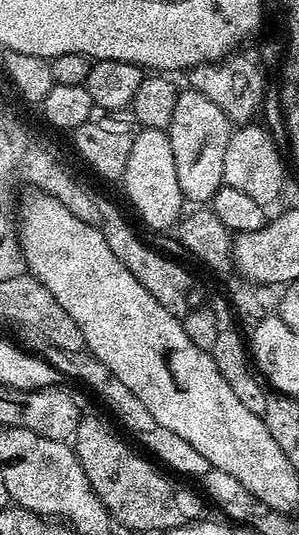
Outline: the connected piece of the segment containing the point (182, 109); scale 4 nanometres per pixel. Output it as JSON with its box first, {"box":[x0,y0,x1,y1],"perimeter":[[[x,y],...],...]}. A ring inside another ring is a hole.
{"box":[167,88,233,203],"perimeter":[[[191,88],[180,90],[178,105],[174,107],[174,117],[167,131],[170,148],[174,151],[174,164],[178,167],[178,186],[189,203],[211,203],[218,188],[224,185],[226,144],[230,144],[233,129],[226,112],[222,112],[214,100]]]}

